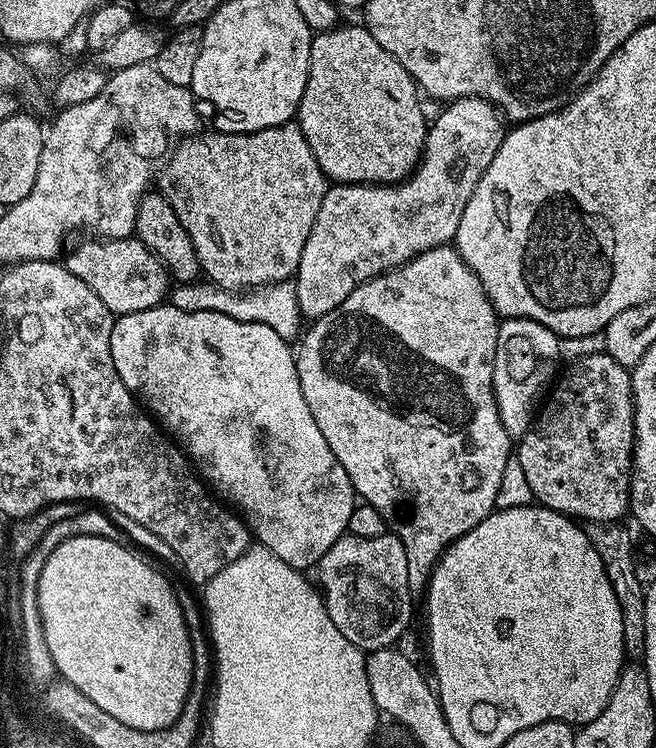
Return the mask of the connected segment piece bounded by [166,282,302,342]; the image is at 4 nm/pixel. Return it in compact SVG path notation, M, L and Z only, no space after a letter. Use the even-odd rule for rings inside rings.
M211 282L200 283L177 283L168 293L167 303L174 305L178 310L186 310L187 312L217 312L218 314L226 314L238 322L246 322L247 324L258 322L262 326L270 326L270 330L274 330L274 334L278 334L289 342L295 341L301 335L302 317L298 310L295 283L268 284L265 288L254 288L243 292L227 292L224 288Z

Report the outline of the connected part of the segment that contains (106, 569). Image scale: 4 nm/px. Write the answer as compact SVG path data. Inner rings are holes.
M70 537L68 540L62 542L57 549L53 550L53 552L49 554L46 564L42 566L41 578L38 579L38 610L41 611L42 642L49 647L55 671L58 673L59 679L66 683L73 684L73 686L84 694L86 698L90 698L90 702L94 702L95 705L102 707L103 710L106 710L106 712L111 715L111 717L118 718L120 722L125 723L134 730L146 730L149 732L150 730L162 730L163 728L169 728L169 726L172 725L182 714L184 703L188 700L188 690L192 687L192 647L190 646L188 627L184 621L184 615L178 606L178 598L176 597L175 587L173 587L171 583L168 585L167 578L164 577L158 569L151 568L151 566L148 565L142 557L135 556L135 554L127 548L128 546L129 545L127 543L110 542L107 541L106 538L102 537Z

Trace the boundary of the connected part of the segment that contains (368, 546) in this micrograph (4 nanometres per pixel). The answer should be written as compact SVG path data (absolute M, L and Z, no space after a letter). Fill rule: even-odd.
M345 534L340 537L338 542L334 542L326 550L326 554L319 562L318 573L320 572L319 587L322 589L324 605L330 614L330 618L334 618L334 626L338 626L338 630L342 630L342 634L346 634L346 638L350 638L350 642L354 642L354 646L363 648L365 653L377 652L379 648L391 648L397 643L396 639L403 634L408 628L408 623L412 620L412 600L414 593L408 585L408 571L406 570L406 546L399 540L397 536L385 534L378 538L358 538L351 534Z

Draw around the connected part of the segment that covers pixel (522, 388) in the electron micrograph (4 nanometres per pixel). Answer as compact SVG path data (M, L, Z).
M530 318L500 320L498 346L494 354L494 398L498 402L502 426L506 426L509 436L525 436L532 427L532 421L536 419L538 409L557 375L556 364L561 363L560 342L561 337L542 326L542 322L534 322Z

